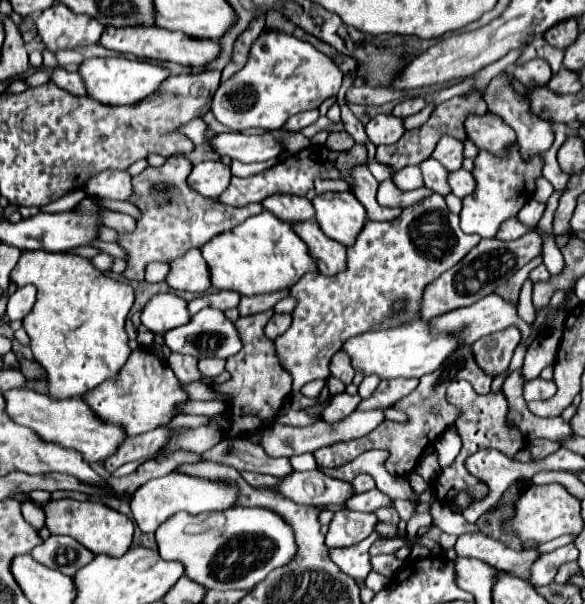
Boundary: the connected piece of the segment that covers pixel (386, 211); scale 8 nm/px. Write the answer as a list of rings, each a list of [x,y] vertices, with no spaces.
[[[366,164],[354,166],[350,176],[352,176],[352,192],[366,208],[370,220],[392,220],[400,216],[402,212],[400,208],[380,208],[380,204],[376,202],[376,178],[370,174]]]

